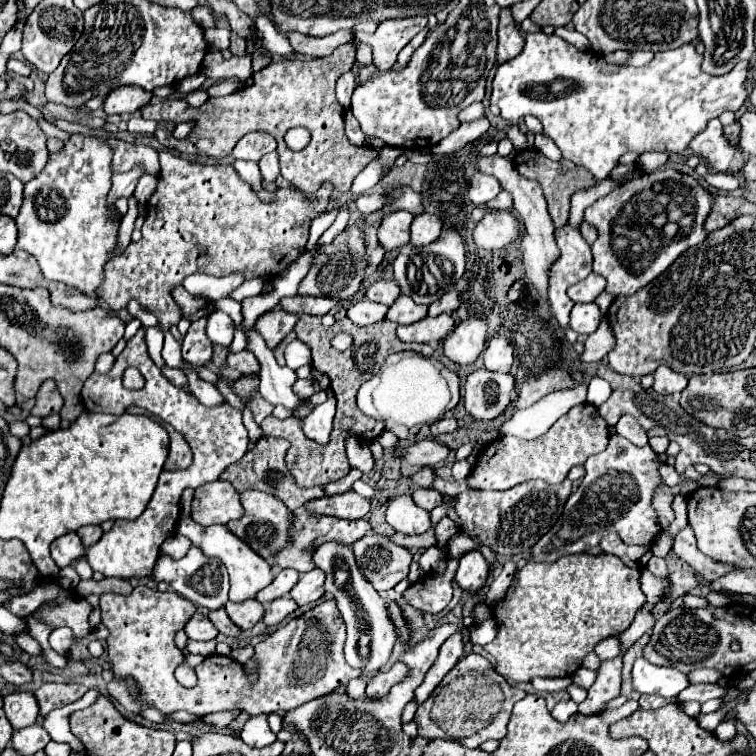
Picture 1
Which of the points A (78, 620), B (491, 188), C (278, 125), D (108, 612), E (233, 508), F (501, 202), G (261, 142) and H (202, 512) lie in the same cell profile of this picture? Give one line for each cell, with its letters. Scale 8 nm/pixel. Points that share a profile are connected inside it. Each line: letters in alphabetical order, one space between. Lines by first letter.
A
B
C
D
E H
F
G

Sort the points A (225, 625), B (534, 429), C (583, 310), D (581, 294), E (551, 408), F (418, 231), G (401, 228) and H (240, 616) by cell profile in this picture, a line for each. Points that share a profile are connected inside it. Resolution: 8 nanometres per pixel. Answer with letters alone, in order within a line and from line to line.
A
B E
C
D
F
G
H

